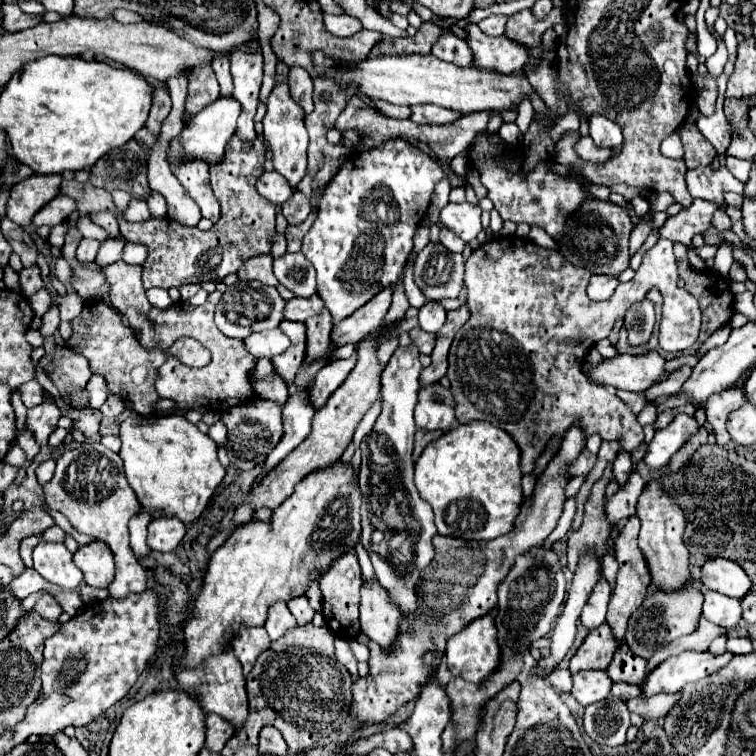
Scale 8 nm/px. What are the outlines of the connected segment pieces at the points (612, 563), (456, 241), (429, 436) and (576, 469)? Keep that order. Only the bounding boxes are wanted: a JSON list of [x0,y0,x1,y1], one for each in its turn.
[[599,553,617,585],[439,223,465,253],[413,429,439,459],[569,449,595,477]]

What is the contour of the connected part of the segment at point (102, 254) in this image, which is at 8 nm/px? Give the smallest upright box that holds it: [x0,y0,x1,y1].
[97,239,123,265]

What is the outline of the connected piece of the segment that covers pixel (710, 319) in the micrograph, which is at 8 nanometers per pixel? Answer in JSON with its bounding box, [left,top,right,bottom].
[675,243,733,343]

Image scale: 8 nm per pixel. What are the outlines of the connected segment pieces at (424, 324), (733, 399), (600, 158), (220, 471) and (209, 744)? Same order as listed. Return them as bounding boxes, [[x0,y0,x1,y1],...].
[[419,301,445,333],[707,387,745,445],[575,136,612,163],[119,415,225,525],[205,713,235,753]]

